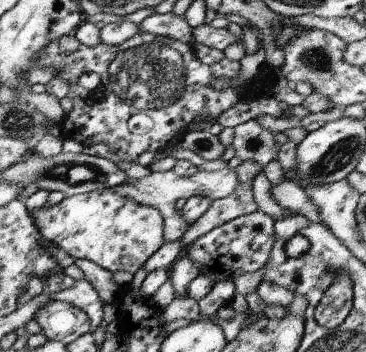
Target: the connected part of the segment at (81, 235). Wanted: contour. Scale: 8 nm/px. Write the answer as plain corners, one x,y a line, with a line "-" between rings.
111,188
64,197
55,205
49,205
46,202
30,216
41,236
60,247
66,254
75,259
86,258
112,273
124,271
133,275
163,243
161,214
155,208
139,205
130,199
119,197

